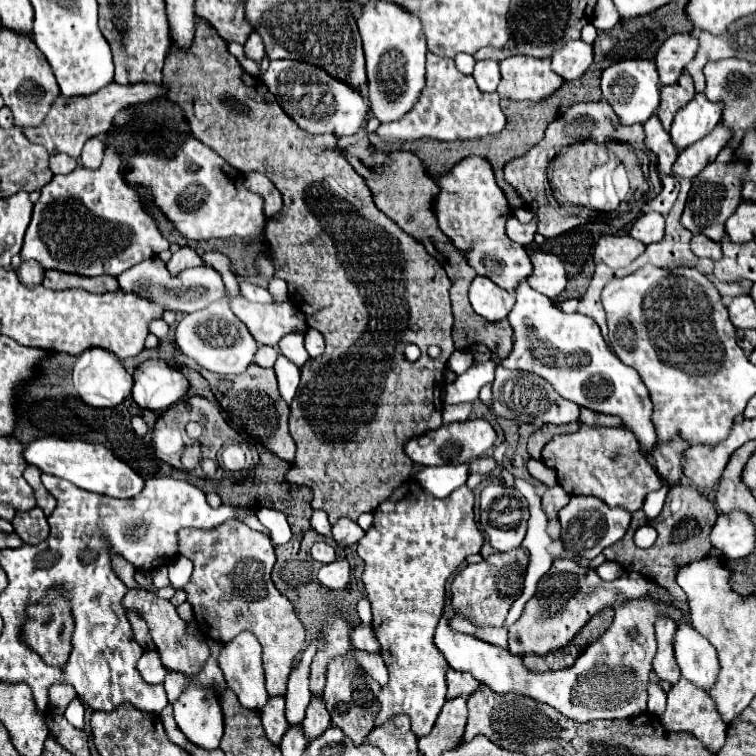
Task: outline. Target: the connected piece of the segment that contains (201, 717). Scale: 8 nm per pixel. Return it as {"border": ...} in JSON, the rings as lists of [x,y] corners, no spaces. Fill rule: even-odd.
{"border":[[[188,685],[174,701],[174,717],[180,731],[202,749],[216,749],[224,733],[224,717],[218,693],[210,687]]]}

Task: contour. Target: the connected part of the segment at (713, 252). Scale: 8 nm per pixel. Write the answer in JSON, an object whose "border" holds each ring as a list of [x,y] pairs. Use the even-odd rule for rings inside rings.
{"border":[[[694,235],[692,237],[692,251],[694,251],[696,257],[708,257],[708,259],[714,259],[714,261],[718,261],[722,257],[720,243],[706,239],[706,235]]]}

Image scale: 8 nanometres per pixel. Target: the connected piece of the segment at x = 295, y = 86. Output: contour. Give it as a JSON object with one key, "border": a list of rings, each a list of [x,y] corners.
{"border":[[[270,61],[266,73],[262,73],[262,81],[282,105],[282,109],[308,133],[322,135],[332,133],[336,137],[356,135],[364,129],[364,115],[368,105],[350,85],[332,79],[322,69],[302,63],[302,61]]]}

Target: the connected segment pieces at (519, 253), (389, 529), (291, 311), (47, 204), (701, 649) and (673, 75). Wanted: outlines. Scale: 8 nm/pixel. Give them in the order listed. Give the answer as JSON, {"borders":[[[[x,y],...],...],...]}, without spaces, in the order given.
{"borders":[[[[470,155],[456,163],[448,173],[434,179],[438,185],[438,195],[432,201],[438,227],[452,241],[452,245],[464,253],[466,263],[476,271],[476,275],[492,279],[498,287],[512,293],[512,289],[530,275],[532,263],[522,245],[510,241],[504,233],[504,225],[512,215],[502,189],[496,185],[494,173],[486,159]]],[[[414,479],[404,481],[392,491],[392,495],[374,509],[374,523],[366,531],[364,539],[358,543],[356,553],[364,559],[362,581],[366,587],[368,601],[372,603],[374,613],[374,633],[380,641],[380,655],[390,671],[390,681],[378,695],[380,711],[376,725],[382,725],[394,715],[408,715],[412,719],[412,731],[422,737],[432,731],[434,721],[446,703],[446,661],[434,649],[434,627],[438,625],[444,599],[446,599],[446,581],[448,577],[464,563],[466,555],[480,553],[484,545],[484,535],[474,523],[474,493],[464,485],[458,491],[450,493],[446,499],[436,499],[424,491]]],[[[238,295],[230,299],[230,309],[262,345],[276,345],[286,333],[308,329],[292,303],[252,303]]],[[[106,145],[104,161],[96,169],[76,167],[68,175],[54,175],[52,181],[42,189],[40,199],[34,203],[32,221],[26,231],[24,247],[20,251],[22,261],[34,259],[44,269],[58,269],[66,273],[96,277],[96,275],[114,275],[118,277],[122,271],[130,269],[136,263],[156,257],[158,253],[170,247],[168,239],[160,233],[156,221],[144,211],[140,195],[136,189],[124,179],[126,165],[120,157],[120,147]]],[[[676,621],[674,655],[684,679],[702,689],[714,685],[718,675],[718,655],[712,643],[702,639],[702,635],[686,621]]],[[[692,33],[672,35],[654,55],[654,63],[662,85],[674,85],[678,75],[684,71],[686,63],[694,59],[698,49],[698,39]]]]}

